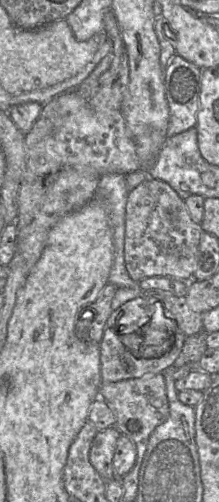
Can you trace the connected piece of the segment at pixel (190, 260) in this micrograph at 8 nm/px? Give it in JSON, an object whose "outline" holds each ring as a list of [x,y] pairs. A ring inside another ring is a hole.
{"outline":[[[157,179],[142,182],[128,192],[126,203],[124,259],[128,274],[137,282],[153,276],[194,279],[203,232],[192,220],[185,201],[169,184]]]}

